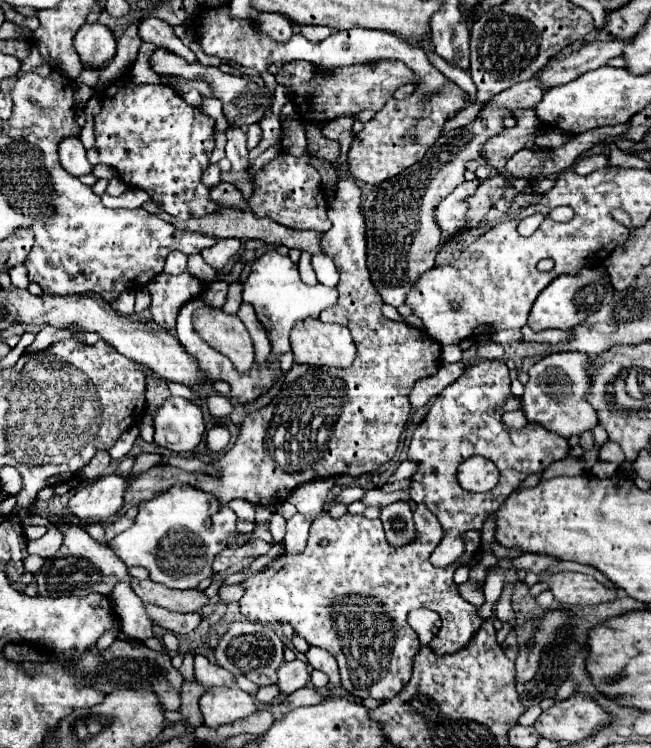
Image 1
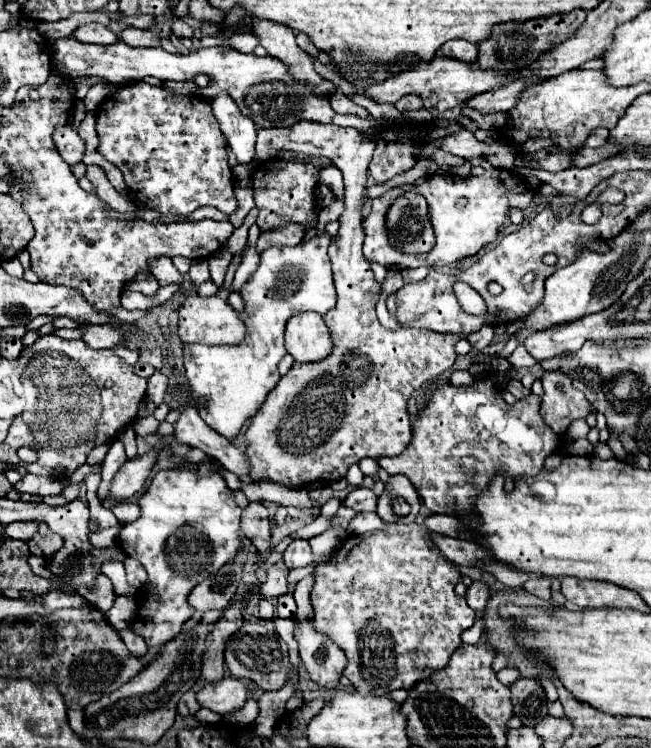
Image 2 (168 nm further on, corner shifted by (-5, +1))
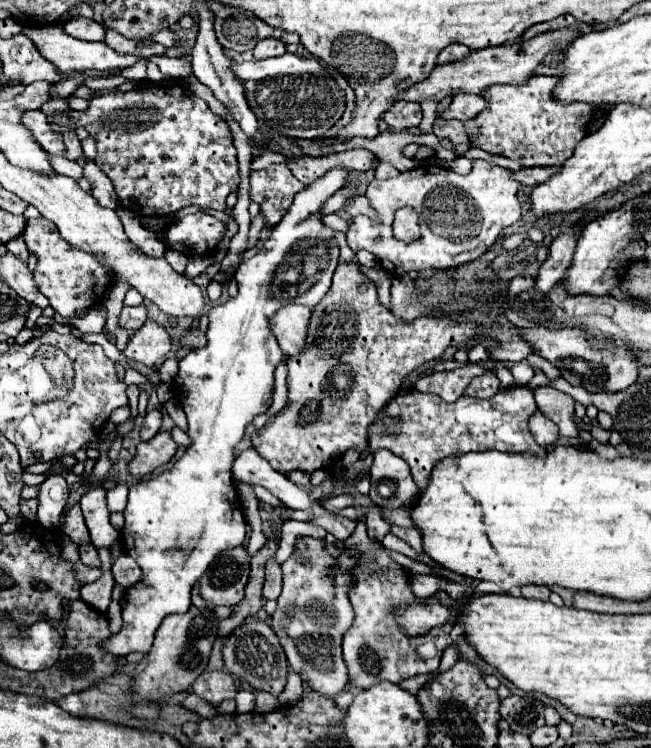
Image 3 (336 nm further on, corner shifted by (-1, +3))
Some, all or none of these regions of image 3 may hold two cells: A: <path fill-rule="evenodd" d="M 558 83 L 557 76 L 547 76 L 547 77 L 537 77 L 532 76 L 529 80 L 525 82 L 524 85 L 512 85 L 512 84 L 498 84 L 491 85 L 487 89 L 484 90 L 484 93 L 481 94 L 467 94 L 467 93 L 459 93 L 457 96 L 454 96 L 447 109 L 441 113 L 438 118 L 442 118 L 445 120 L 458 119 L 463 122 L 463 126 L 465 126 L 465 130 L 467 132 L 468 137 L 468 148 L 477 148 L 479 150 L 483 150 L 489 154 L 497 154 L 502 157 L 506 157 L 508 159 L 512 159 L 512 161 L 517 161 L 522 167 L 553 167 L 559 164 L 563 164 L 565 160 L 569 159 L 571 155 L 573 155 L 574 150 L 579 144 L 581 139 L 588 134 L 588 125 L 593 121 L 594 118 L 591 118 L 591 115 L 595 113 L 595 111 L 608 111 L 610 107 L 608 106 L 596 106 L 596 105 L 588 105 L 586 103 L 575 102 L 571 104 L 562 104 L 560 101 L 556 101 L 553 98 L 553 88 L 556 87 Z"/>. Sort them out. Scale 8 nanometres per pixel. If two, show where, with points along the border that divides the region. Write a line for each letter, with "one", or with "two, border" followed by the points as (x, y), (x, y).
A: two, border (479, 94), (487, 101), (487, 104), (481, 112), (463, 122)

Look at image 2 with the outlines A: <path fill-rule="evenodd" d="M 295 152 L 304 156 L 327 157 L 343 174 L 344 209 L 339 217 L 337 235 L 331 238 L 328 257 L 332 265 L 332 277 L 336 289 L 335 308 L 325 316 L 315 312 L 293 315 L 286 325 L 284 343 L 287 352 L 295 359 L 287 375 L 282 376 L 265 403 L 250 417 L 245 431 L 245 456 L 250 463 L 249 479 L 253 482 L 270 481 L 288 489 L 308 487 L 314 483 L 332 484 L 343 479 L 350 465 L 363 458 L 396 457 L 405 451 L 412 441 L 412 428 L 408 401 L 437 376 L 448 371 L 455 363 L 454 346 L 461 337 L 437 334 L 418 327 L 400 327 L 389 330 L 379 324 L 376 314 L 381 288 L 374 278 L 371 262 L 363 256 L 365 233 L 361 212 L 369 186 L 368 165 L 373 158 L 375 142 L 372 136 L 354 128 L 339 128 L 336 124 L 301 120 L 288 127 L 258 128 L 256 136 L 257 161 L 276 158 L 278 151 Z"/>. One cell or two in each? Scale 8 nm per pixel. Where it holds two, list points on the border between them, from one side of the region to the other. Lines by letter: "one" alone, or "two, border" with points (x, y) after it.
A: two, border (324, 316), (324, 322), (332, 338), (332, 350), (325, 358), (320, 360), (295, 362)

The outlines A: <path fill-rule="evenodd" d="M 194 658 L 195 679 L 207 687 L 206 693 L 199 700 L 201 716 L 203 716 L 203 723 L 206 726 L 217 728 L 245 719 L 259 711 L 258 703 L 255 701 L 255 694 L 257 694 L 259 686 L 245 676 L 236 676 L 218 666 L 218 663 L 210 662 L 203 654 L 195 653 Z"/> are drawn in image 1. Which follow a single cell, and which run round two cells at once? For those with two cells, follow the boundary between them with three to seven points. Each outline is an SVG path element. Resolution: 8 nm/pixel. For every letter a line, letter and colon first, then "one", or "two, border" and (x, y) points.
A: two, border (207, 687), (238, 686), (254, 697)

